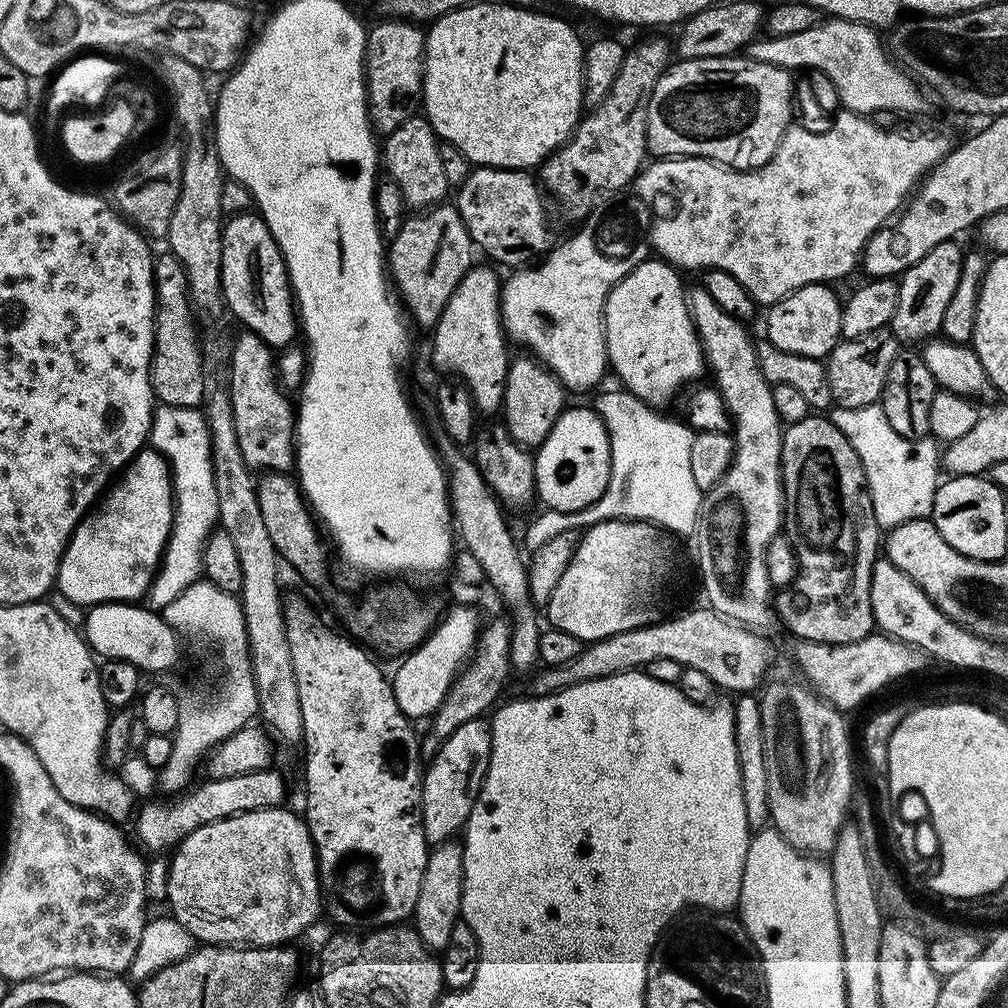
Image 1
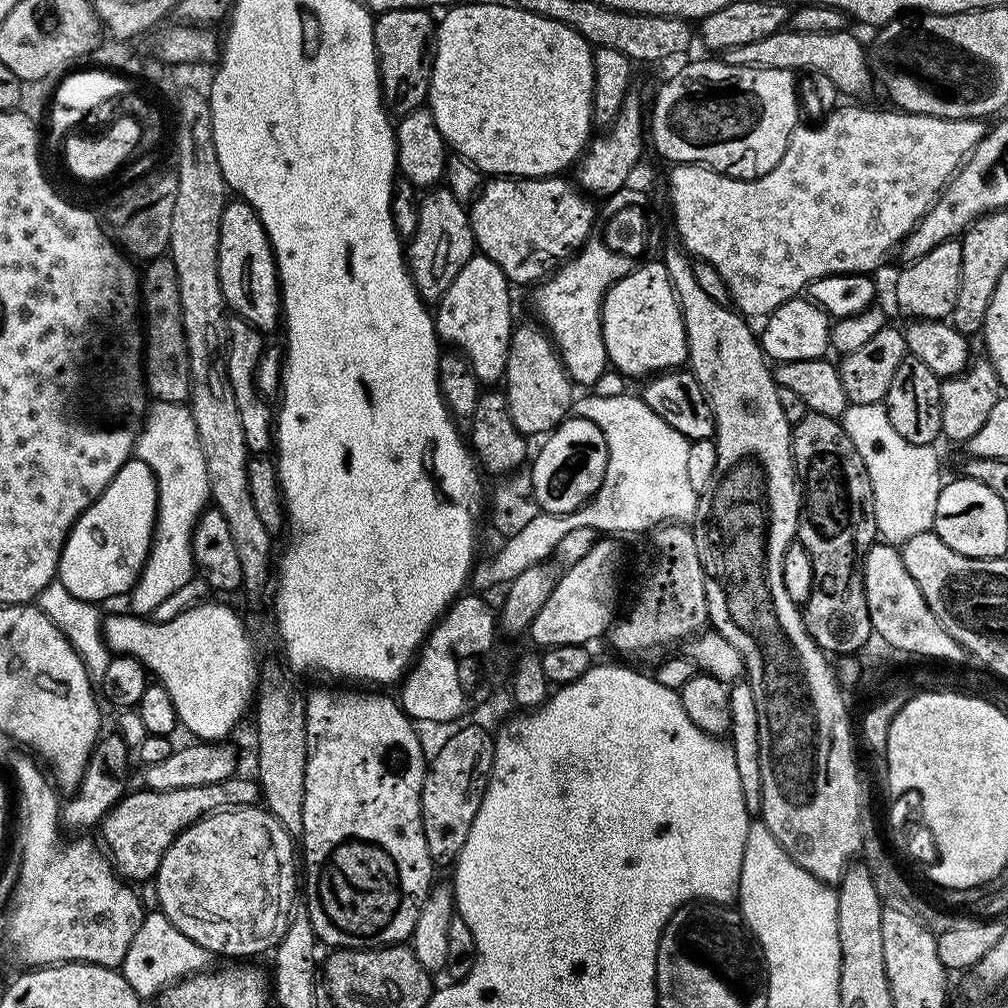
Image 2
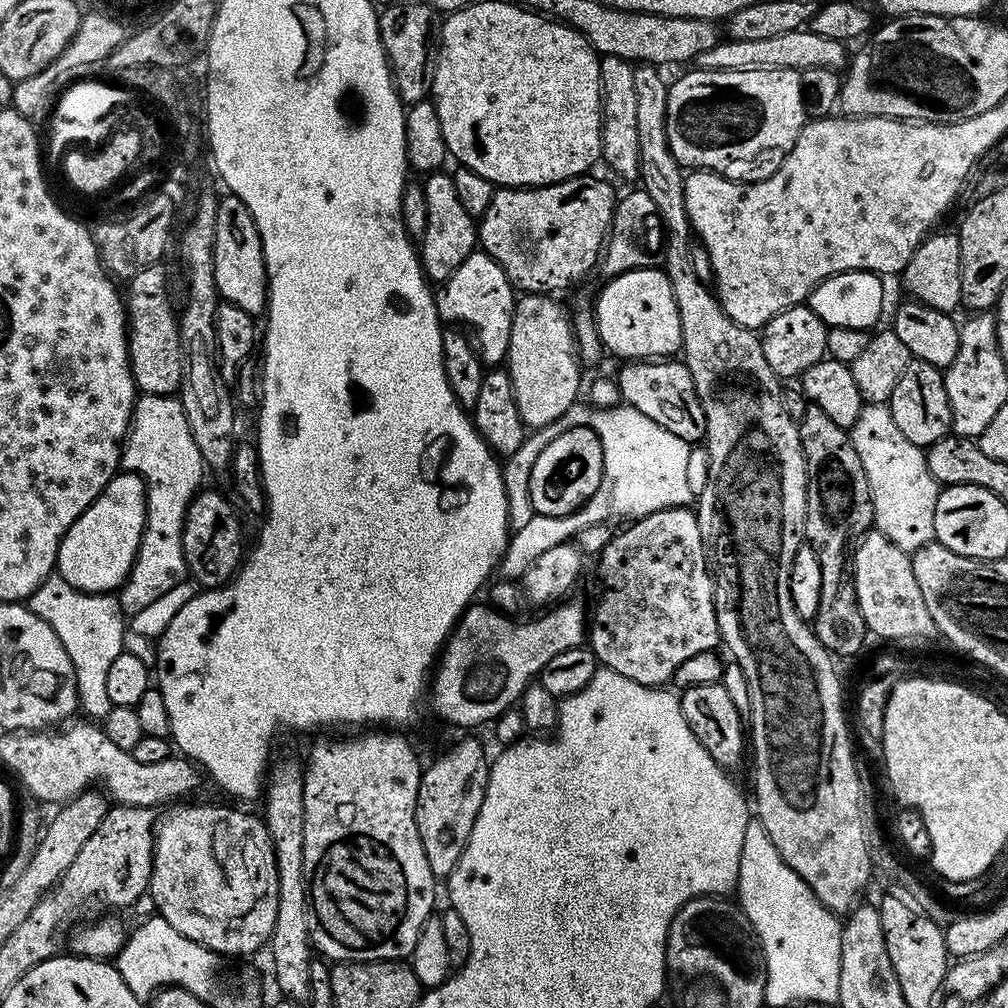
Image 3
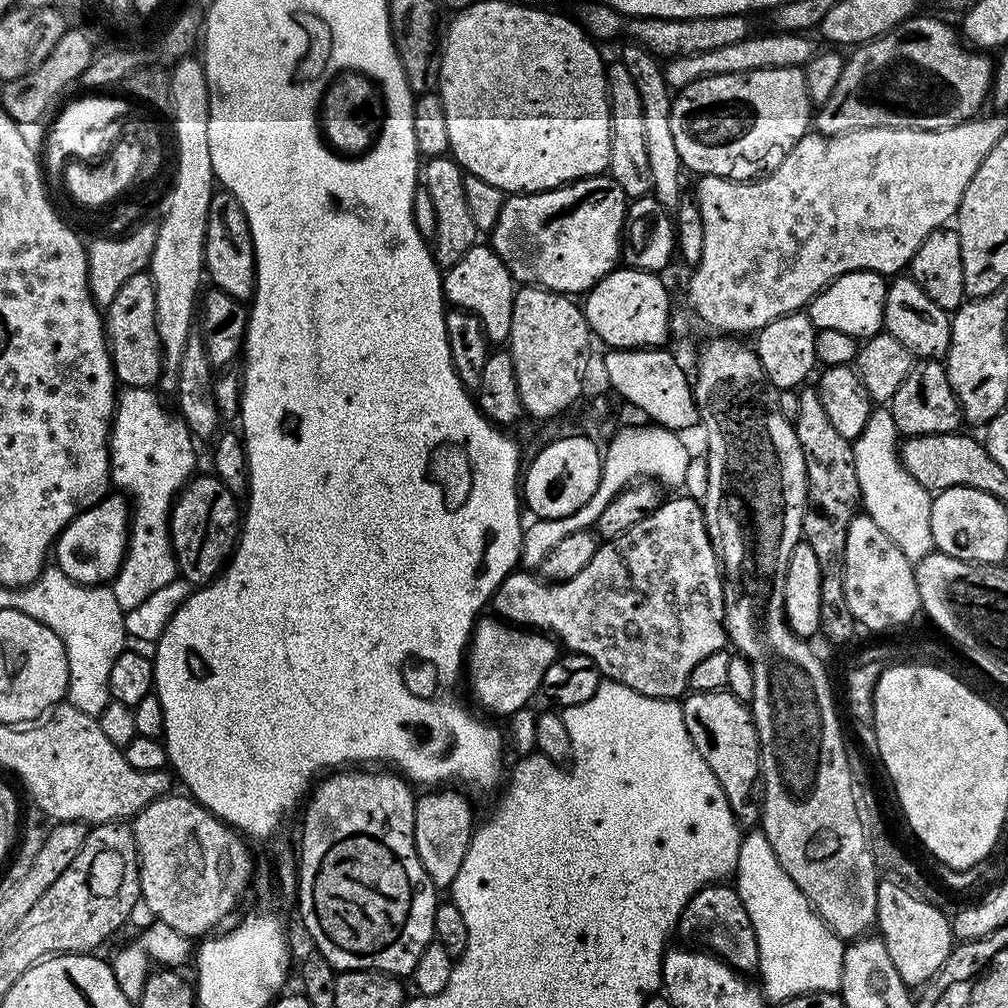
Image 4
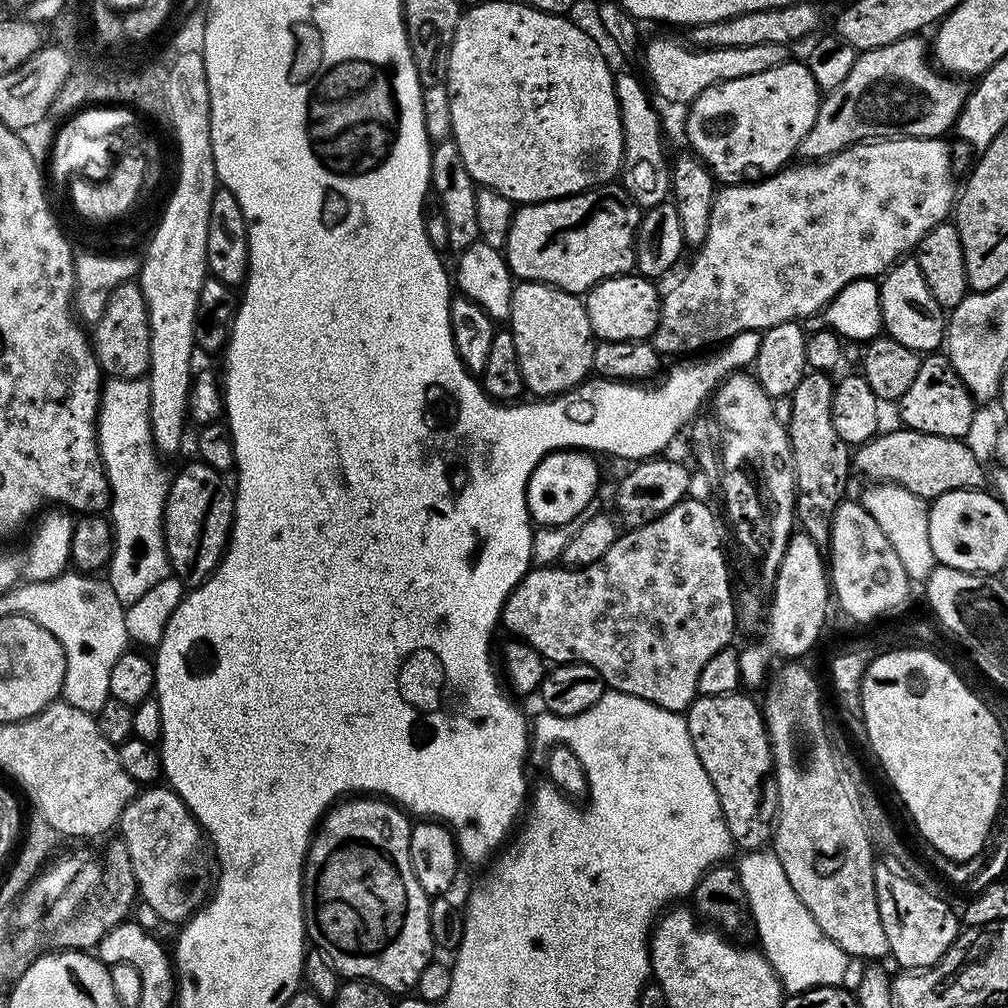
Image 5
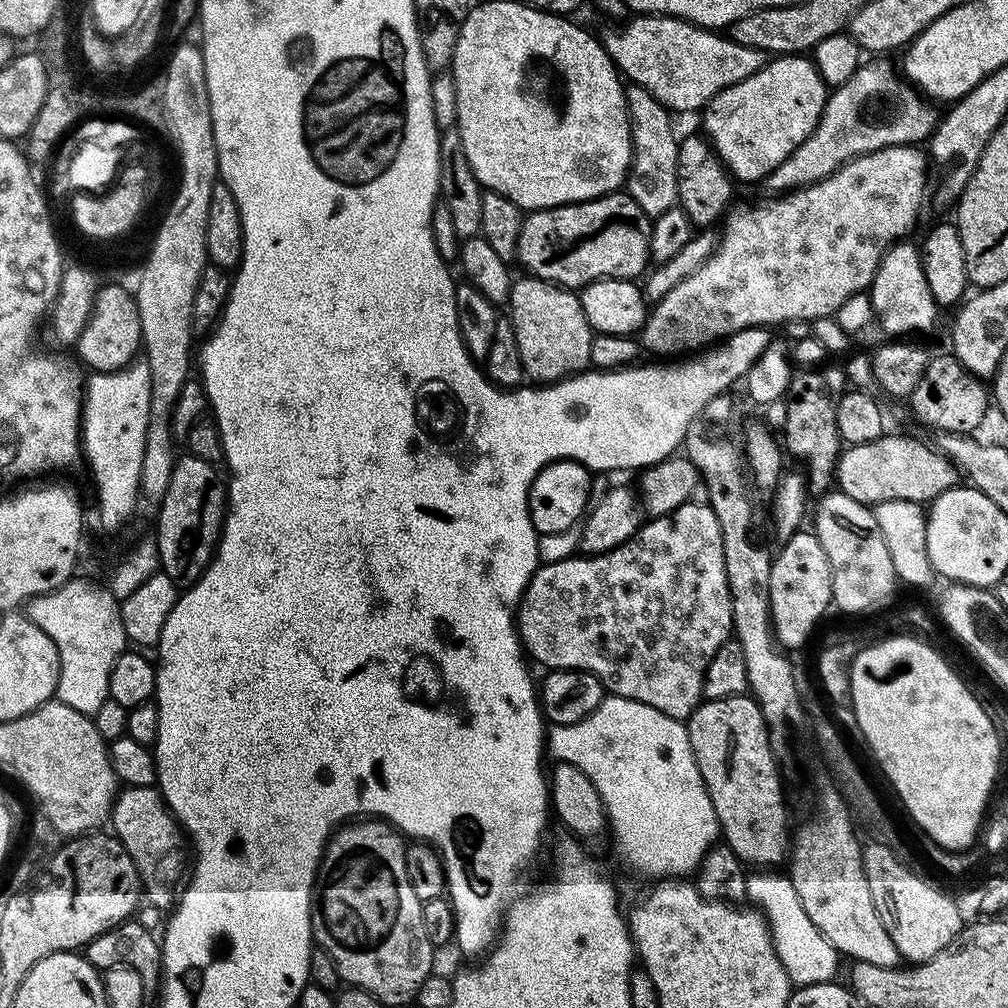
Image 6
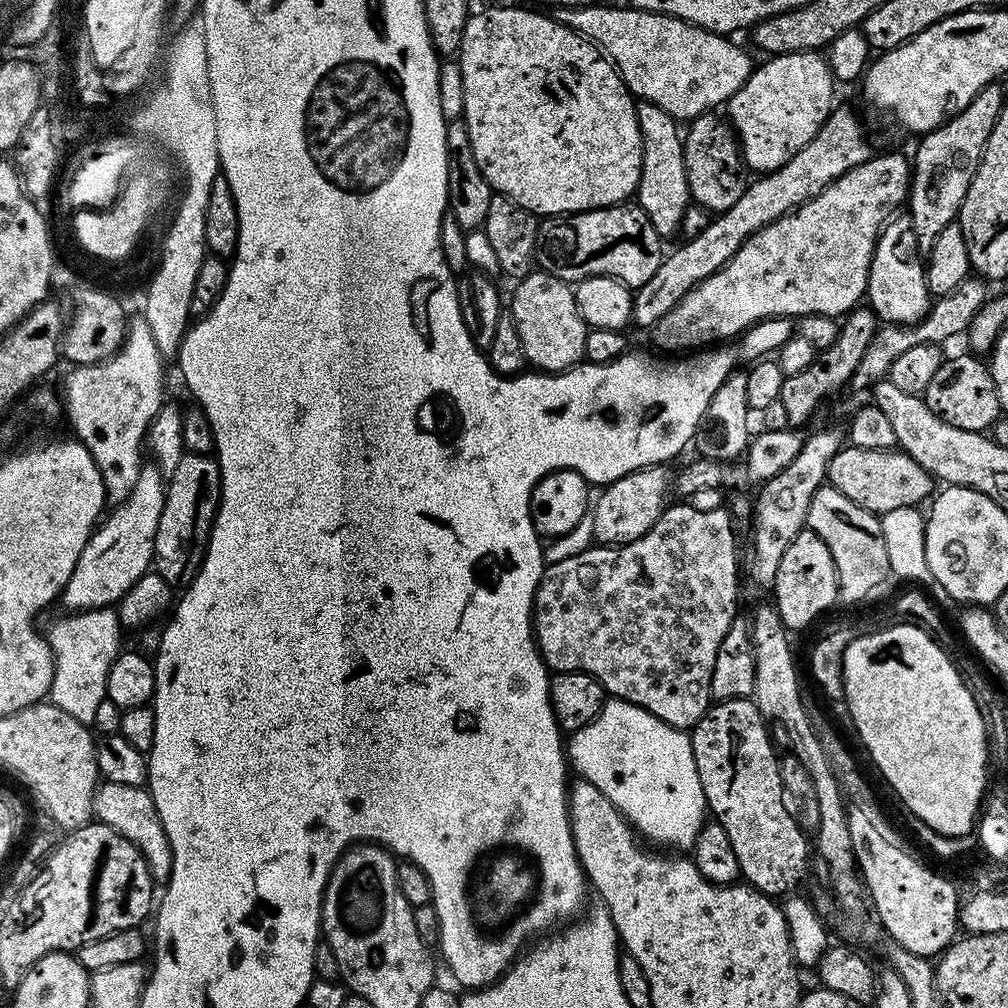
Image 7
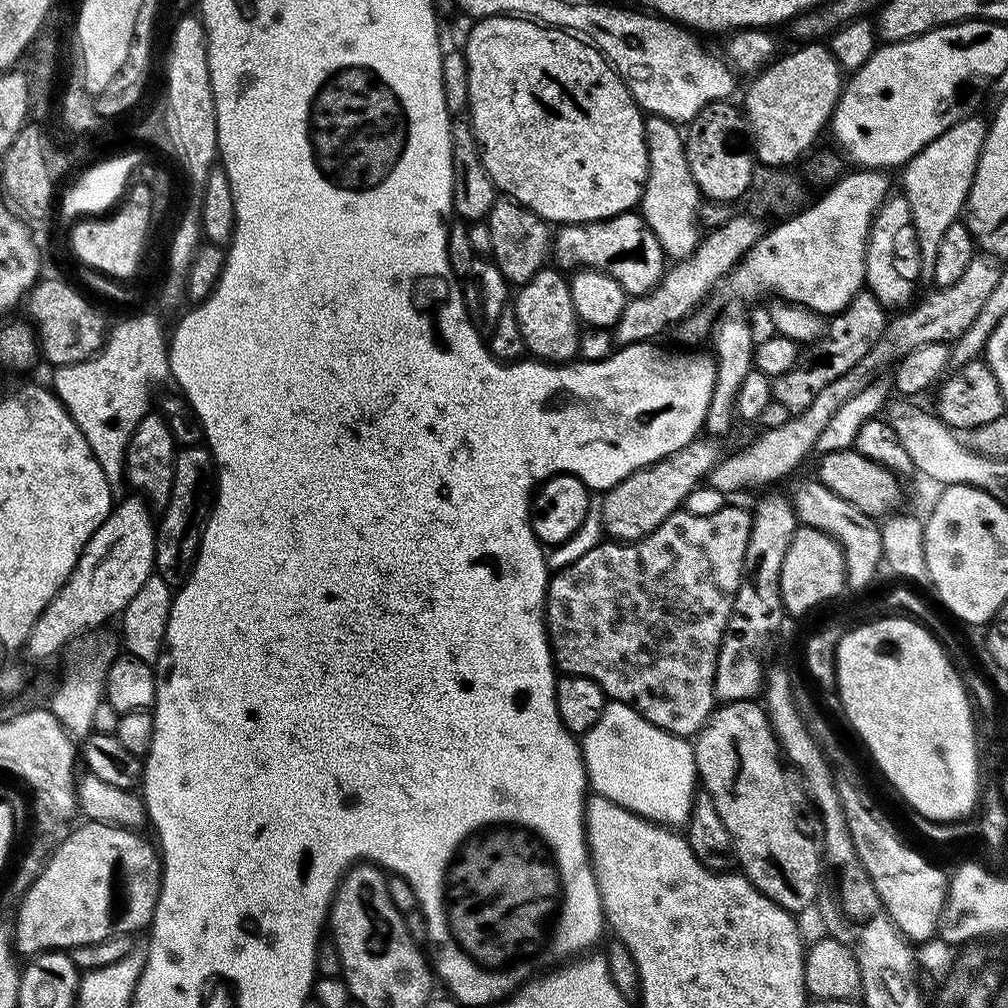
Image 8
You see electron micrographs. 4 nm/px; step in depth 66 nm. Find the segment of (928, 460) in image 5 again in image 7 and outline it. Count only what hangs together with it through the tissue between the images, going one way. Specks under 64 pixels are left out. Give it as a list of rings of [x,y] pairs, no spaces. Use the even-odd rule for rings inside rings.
[[[841,448],[828,463],[827,483],[838,490],[838,494],[846,494],[850,502],[862,506],[862,510],[877,514],[902,507],[915,508],[922,505],[924,499],[927,501],[934,492],[934,477],[925,468],[906,453],[887,448]]]

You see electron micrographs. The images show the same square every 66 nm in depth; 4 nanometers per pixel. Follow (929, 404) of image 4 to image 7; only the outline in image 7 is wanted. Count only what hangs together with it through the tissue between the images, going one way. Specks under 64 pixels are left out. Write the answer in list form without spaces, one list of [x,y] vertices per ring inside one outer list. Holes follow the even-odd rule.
[[[949,355],[944,359],[922,395],[926,406],[942,418],[942,422],[950,422],[950,426],[958,426],[958,430],[987,433],[1002,416],[998,390],[991,367],[985,361],[983,364],[979,355],[967,355]]]

